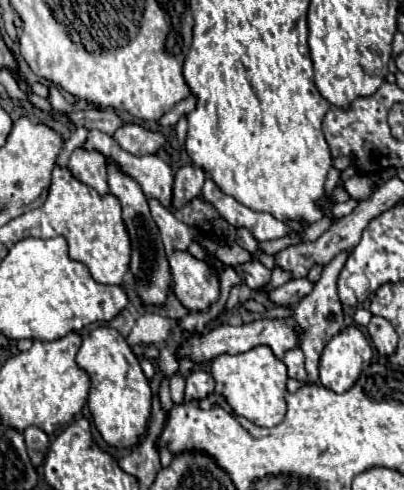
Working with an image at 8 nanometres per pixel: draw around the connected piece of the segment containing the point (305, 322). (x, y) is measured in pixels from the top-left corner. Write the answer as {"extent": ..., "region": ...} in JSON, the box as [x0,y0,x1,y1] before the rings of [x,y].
{"extent":[295,252,347,382],"region":[[[347,252],[337,254],[323,268],[323,274],[317,280],[313,292],[309,296],[305,296],[295,308],[295,326],[297,326],[297,334],[299,334],[299,348],[305,354],[305,368],[307,368],[307,374],[309,374],[309,382],[319,380],[319,370],[317,370],[319,356],[321,356],[325,344],[343,328],[343,310],[341,310],[341,302],[339,302],[335,284],[337,284],[337,276],[339,276],[345,260],[347,260]]]}

